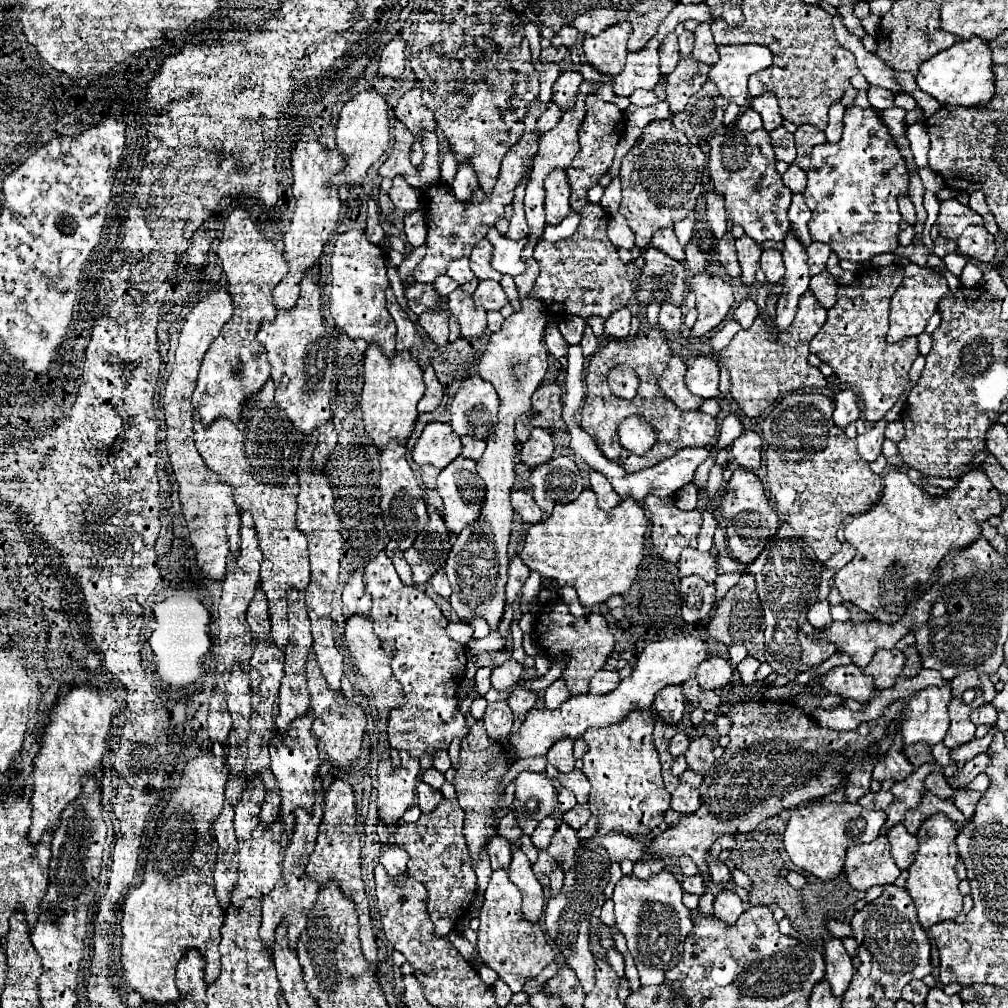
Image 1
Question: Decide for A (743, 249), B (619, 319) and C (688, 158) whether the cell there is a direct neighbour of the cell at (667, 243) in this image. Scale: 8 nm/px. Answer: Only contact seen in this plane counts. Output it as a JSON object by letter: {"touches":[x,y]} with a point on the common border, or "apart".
{"A":"apart","B":"apart","C":{"touches":[657,230]}}

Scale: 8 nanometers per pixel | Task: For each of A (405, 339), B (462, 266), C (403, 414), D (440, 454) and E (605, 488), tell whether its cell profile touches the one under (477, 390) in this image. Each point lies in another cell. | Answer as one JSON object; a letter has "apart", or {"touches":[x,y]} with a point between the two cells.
{"A":"apart","B":"apart","C":"apart","D":{"touches":[454,431]},"E":"apart"}

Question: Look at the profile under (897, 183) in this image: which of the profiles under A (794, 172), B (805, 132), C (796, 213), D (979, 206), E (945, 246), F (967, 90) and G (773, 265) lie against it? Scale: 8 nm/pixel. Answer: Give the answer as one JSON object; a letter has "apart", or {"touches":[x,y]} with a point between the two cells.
{"A":{"touches":[806,181]},"B":{"touches":[811,152]},"C":{"touches":[810,216]},"D":"apart","E":"apart","F":"apart","G":"apart"}

